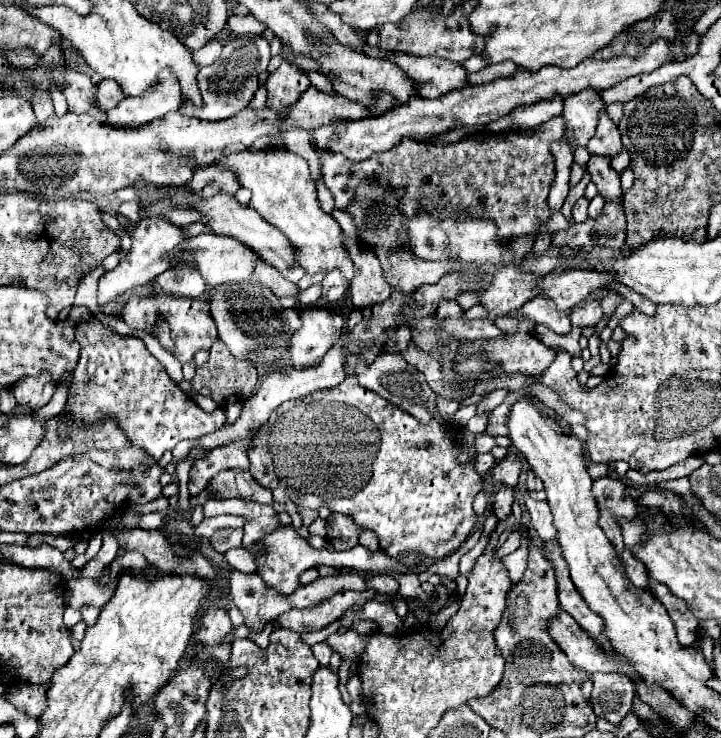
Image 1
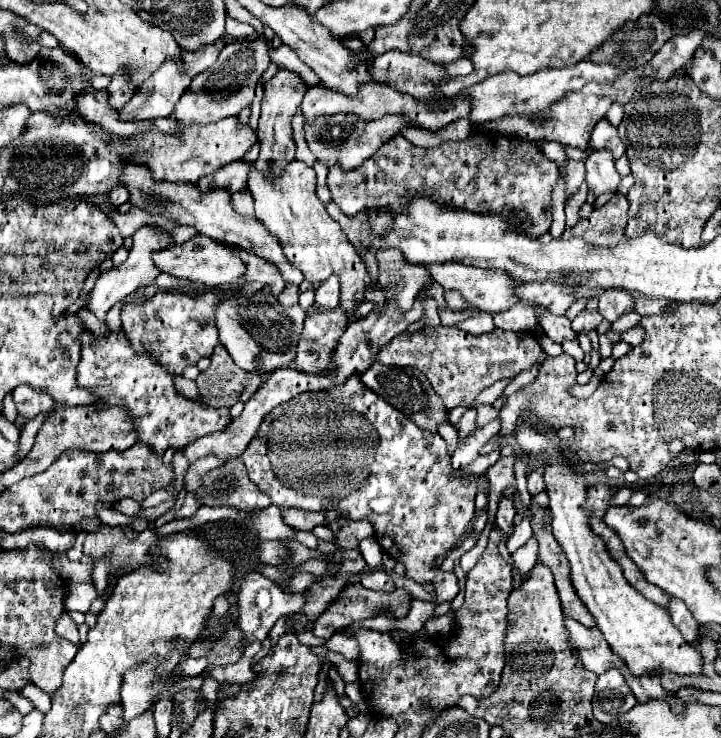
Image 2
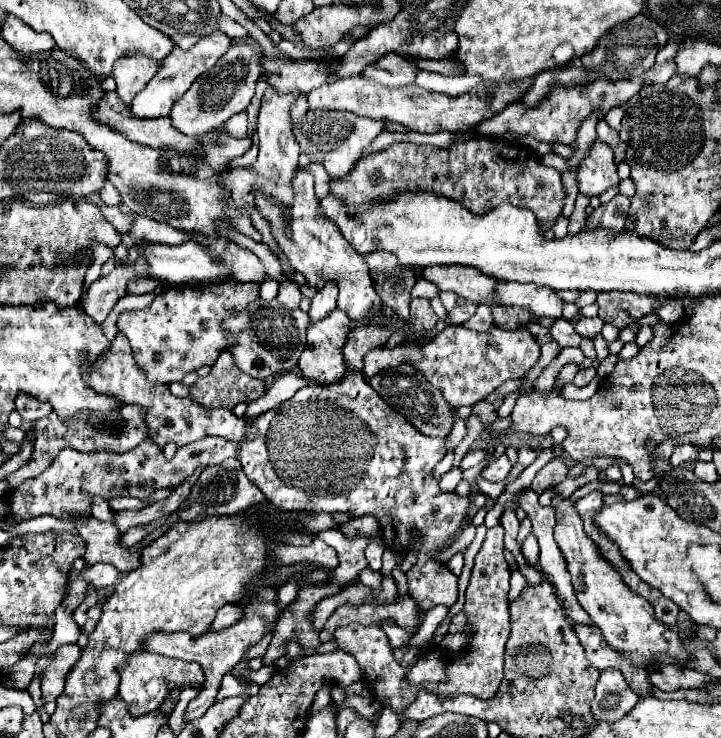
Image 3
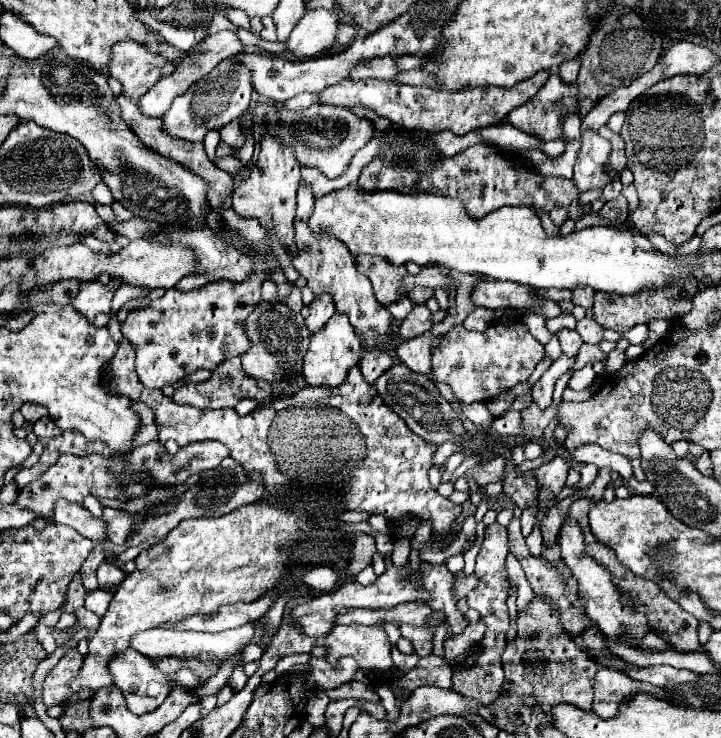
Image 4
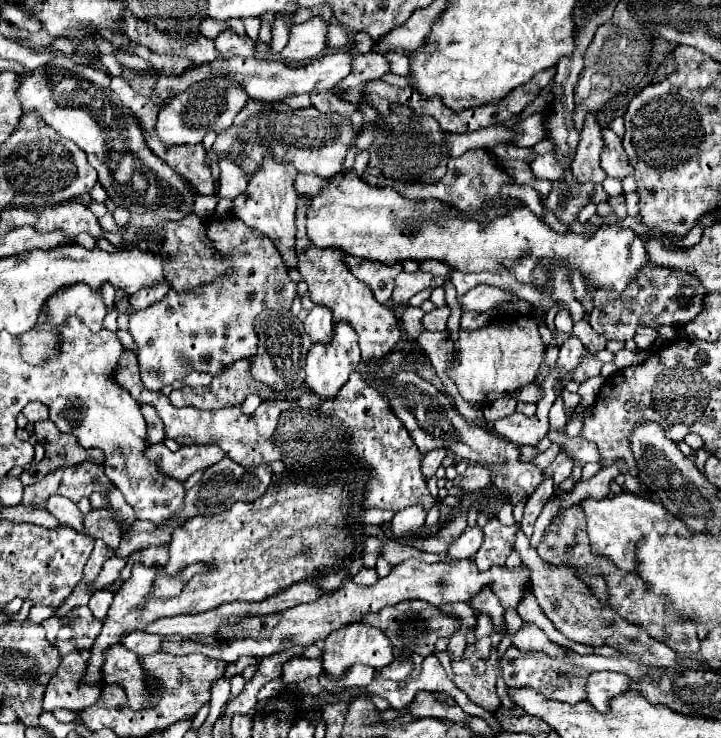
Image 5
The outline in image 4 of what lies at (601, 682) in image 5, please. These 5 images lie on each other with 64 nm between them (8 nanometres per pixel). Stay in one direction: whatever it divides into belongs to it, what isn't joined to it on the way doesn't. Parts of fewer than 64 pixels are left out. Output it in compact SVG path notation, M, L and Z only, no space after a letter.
M598 668L598 676L594 680L592 710L600 716L614 716L620 700L632 692L646 692L660 699L666 695L662 688L647 682L636 682L616 668Z

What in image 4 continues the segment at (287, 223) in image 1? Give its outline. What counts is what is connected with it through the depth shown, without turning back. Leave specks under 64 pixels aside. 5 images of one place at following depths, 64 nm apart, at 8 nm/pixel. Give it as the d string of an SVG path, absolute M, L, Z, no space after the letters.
M300 184L298 208L296 208L296 220L294 220L296 250L290 252L294 268L308 280L308 288L314 292L316 298L320 298L324 294L332 296L336 312L346 314L350 318L350 324L362 338L364 350L382 348L382 346L390 344L392 336L394 336L392 334L392 314L376 300L368 276L358 272L358 266L356 266L352 254L348 252L348 248L344 248L344 244L340 244L340 240L332 240L330 236L324 236L322 232L314 234L308 228L308 216L312 214L312 208L314 208L314 194L312 194L310 186Z

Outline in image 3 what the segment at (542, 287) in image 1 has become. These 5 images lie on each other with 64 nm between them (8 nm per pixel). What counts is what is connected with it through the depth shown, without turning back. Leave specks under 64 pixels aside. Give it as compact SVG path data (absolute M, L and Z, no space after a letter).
M496 284L494 288L494 304L500 306L520 306L530 310L540 318L558 320L562 312L562 300L556 298L550 288L536 288L536 284Z

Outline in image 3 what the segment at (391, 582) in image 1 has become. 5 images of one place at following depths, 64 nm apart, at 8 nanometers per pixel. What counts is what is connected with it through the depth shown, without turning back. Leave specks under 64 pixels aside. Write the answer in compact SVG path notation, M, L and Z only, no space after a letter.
M364 568L364 570L360 572L358 580L360 580L362 584L366 584L366 586L374 588L376 584L380 584L380 580L382 580L382 574L380 574L380 572L374 572L372 568Z

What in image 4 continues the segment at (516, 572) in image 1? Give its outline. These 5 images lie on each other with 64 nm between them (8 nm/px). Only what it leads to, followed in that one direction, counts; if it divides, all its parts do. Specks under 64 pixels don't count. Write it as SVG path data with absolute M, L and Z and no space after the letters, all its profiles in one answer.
M538 522L534 524L532 534L526 538L526 544L528 544L528 548L530 548L530 552L532 552L534 556L540 556L540 552L542 552L542 534L540 534Z

